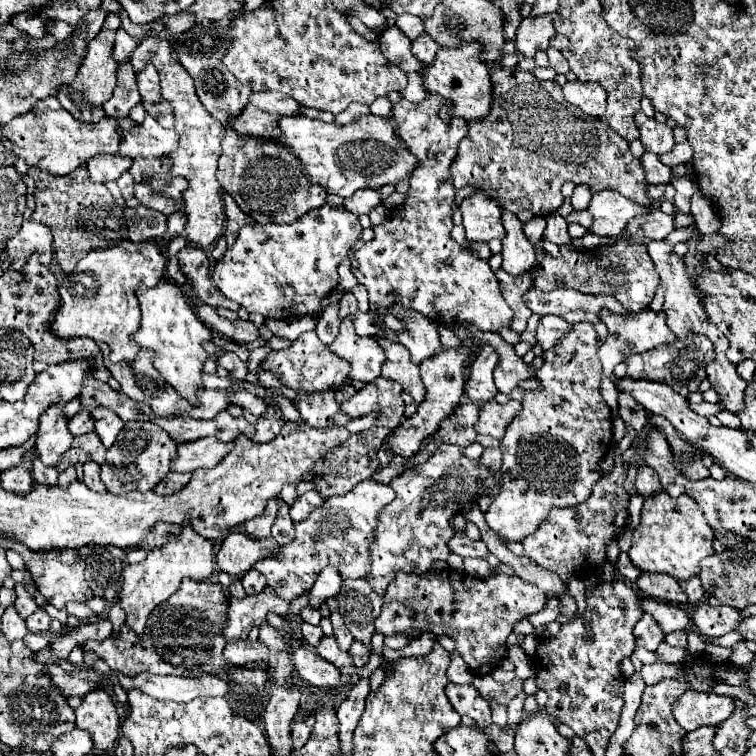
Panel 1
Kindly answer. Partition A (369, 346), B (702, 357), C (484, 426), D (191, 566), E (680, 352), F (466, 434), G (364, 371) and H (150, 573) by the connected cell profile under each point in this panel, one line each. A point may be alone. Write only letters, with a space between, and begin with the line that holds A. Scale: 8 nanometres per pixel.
A G
B E
C
D H
F

